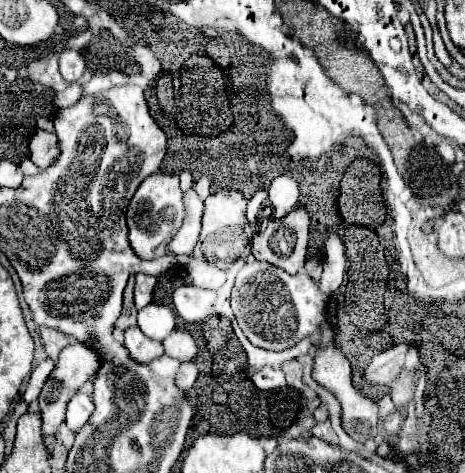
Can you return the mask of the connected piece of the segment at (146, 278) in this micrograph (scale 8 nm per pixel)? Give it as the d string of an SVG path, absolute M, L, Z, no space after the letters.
M138 273L138 275L136 275L134 301L136 301L136 307L138 307L138 309L146 307L146 305L152 301L154 285L156 285L156 277L150 277L150 275L144 275L144 273Z

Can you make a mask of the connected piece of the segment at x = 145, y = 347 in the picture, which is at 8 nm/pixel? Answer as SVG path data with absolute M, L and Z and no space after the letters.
M128 327L124 331L124 345L126 345L130 357L136 359L138 363L150 363L152 359L156 359L164 353L162 343L146 337L138 327Z

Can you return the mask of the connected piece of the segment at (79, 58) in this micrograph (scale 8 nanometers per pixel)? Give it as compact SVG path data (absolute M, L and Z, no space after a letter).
M64 49L59 58L59 71L67 82L77 78L77 70L85 70L86 62L83 53L74 49Z

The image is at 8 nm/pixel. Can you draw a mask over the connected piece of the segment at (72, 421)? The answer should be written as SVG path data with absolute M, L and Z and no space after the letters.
M78 391L78 393L70 399L70 403L68 403L66 425L76 433L76 431L88 421L88 417L92 415L92 411L94 411L92 399L90 399L88 395L84 395L84 393Z

